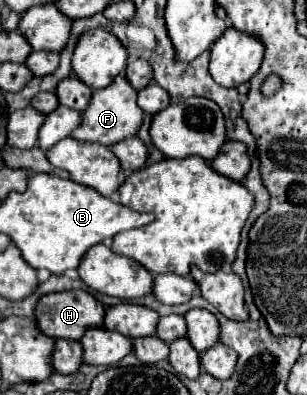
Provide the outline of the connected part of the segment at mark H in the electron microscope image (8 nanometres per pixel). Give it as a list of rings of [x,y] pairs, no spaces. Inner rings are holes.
[[[85,290],[55,292],[55,294],[47,294],[47,296],[39,298],[37,310],[35,310],[35,318],[37,318],[39,330],[43,330],[43,334],[47,334],[47,336],[79,340],[85,334],[87,328],[103,326],[105,306],[97,298],[93,298],[89,292],[85,292]]]

